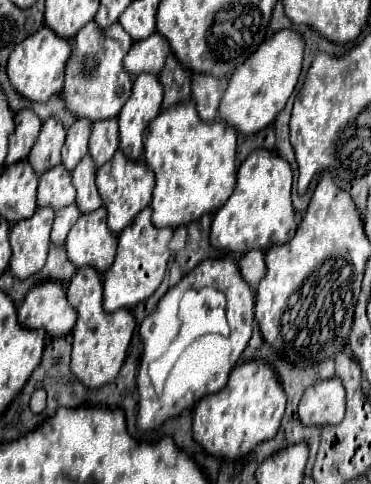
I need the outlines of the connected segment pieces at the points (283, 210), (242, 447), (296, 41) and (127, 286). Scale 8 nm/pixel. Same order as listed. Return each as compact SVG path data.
M254 150L240 166L236 188L228 202L216 212L210 232L210 244L218 250L246 254L248 250L266 250L272 244L286 244L296 234L294 208L290 200L292 168L290 164L268 150Z
M250 360L250 362L236 366L230 372L230 380L220 392L208 394L198 402L198 406L194 408L194 418L192 418L194 420L194 434L192 436L208 454L234 460L234 458L248 454L252 448L256 448L258 444L262 444L278 434L284 408L286 408L286 394L278 382L274 368L264 360Z
M280 30L270 40L260 44L260 48L232 74L222 106L222 120L238 128L240 134L250 136L260 132L262 128L270 126L274 118L284 110L290 94L296 88L300 70L302 70L302 54L304 54L304 40L294 30Z
M144 208L130 226L118 236L118 254L112 268L104 274L104 310L114 312L120 308L132 308L138 302L150 298L160 286L166 264L170 258L168 242L172 238L172 228L154 228L150 222L152 210Z

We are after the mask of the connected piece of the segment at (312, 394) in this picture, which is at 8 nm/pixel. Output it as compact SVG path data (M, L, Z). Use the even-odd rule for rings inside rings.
M328 378L310 386L298 406L298 416L304 426L340 424L346 410L346 392L340 380Z

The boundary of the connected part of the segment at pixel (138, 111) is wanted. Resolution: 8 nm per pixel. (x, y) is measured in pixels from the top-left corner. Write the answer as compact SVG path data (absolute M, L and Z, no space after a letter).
M140 74L134 80L132 96L118 116L118 132L120 132L120 150L128 160L140 160L142 156L142 134L150 120L160 114L164 90L160 82L152 74Z

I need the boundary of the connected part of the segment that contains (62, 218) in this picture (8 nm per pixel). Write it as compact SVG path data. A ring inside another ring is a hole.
M76 204L68 206L68 208L62 208L60 212L56 212L56 218L54 218L54 228L52 228L52 244L54 246L62 246L66 236L68 236L68 230L72 228L72 224L80 218L80 210L76 208Z

